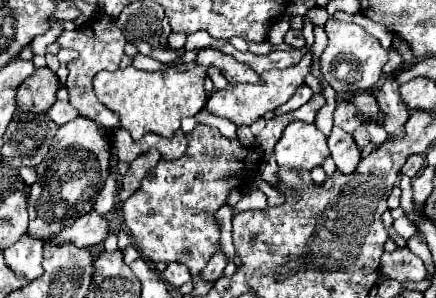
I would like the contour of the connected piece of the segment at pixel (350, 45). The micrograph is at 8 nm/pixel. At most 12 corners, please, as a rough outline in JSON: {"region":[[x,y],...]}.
{"region":[[328,18],[320,64],[338,94],[374,88],[388,62],[376,38]]}

